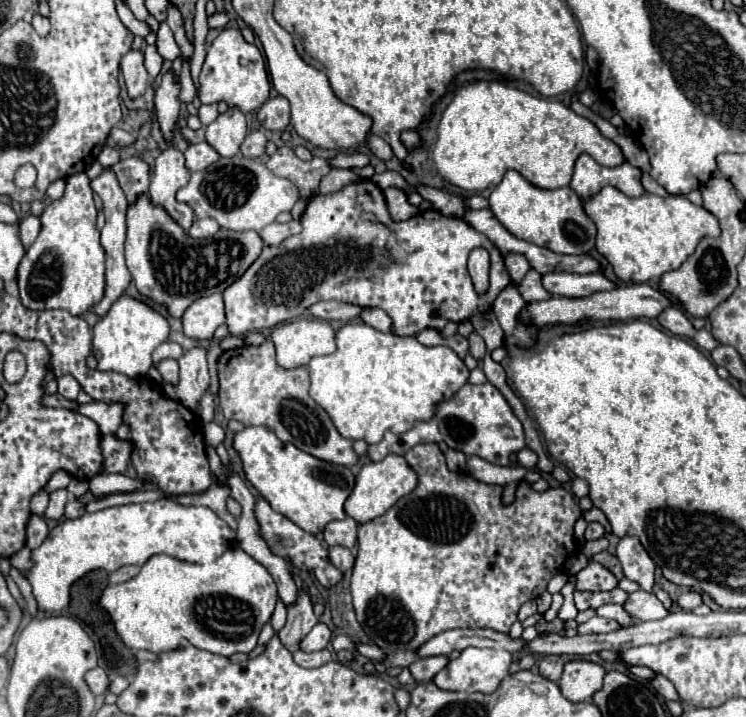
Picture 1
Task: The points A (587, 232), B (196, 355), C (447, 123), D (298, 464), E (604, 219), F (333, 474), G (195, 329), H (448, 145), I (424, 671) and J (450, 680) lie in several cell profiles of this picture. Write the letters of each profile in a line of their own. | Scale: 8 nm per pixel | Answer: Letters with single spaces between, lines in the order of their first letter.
A
B
C H
D F
E
G
I
J

